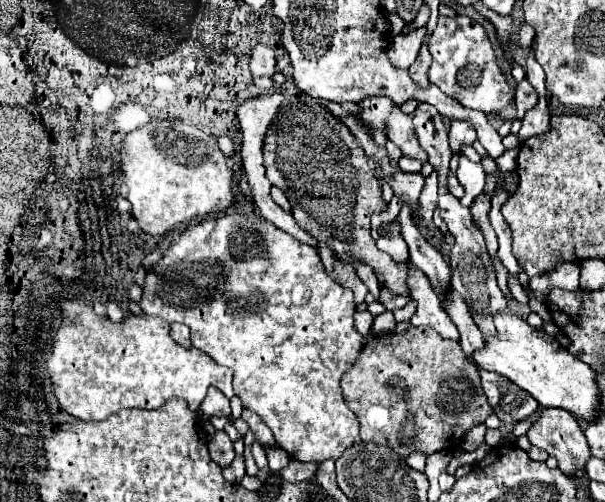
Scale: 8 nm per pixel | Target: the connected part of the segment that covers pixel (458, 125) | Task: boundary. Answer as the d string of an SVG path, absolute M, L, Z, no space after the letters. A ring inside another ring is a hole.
M451 120L449 142L455 152L459 152L461 144L473 144L475 138L477 138L477 134L475 134L475 128L471 126L469 120Z

